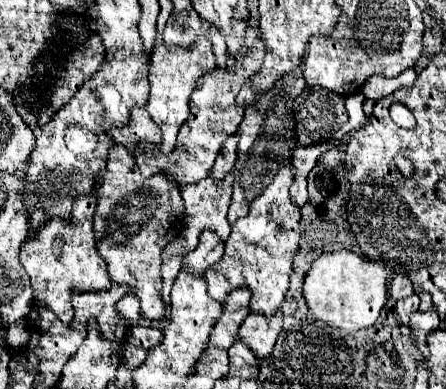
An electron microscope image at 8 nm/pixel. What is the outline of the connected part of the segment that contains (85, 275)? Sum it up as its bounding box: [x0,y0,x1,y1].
[21,186,111,322]

